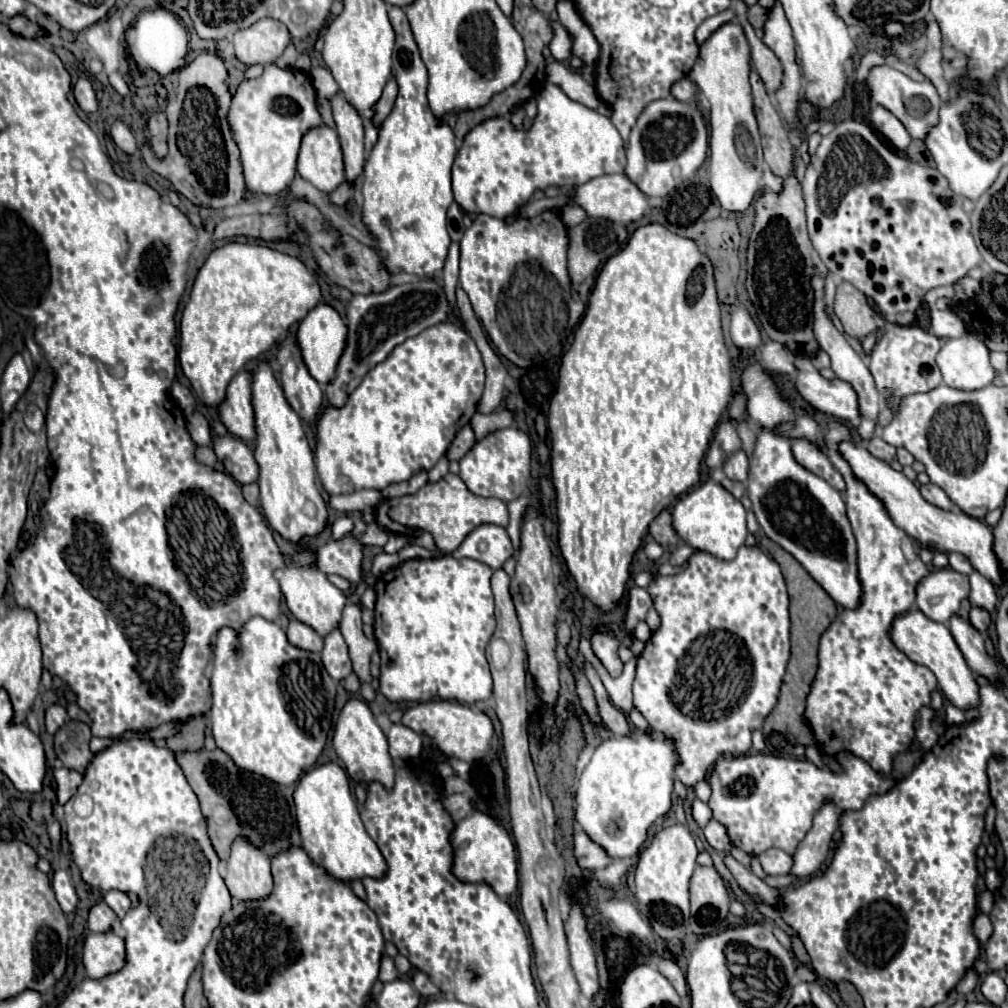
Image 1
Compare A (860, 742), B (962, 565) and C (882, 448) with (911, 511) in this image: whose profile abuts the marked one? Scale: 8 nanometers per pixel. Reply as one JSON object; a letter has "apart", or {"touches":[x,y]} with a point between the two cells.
{"A":{"touches":[868,488]},"B":{"touches":[963,555]},"C":{"touches":[876,456]}}

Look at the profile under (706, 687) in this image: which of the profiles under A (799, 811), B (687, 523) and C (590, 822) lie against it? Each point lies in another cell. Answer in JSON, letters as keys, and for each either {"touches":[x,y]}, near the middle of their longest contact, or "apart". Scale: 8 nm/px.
{"A":{"touches":[723,756]},"B":{"touches":[719,558]},"C":{"touches":[673,747]}}

